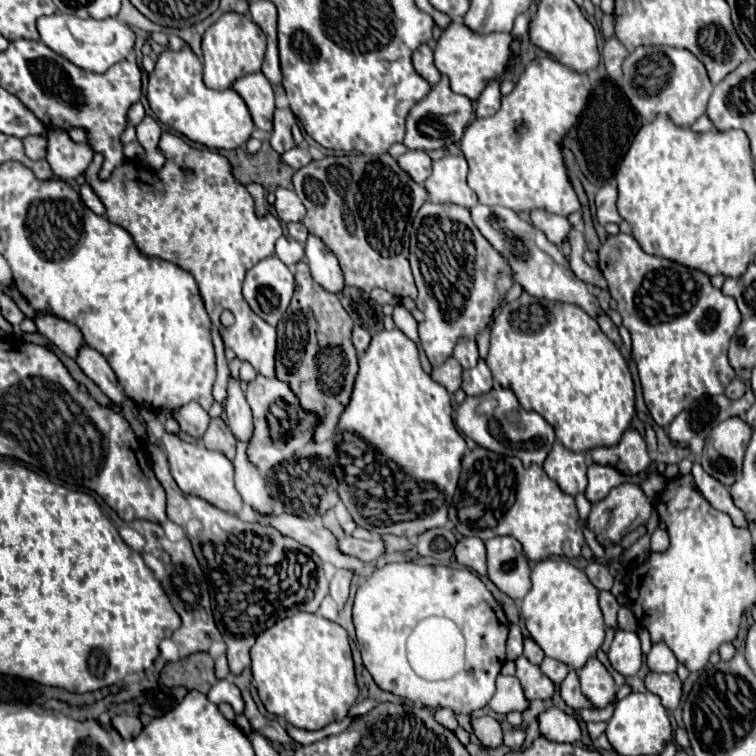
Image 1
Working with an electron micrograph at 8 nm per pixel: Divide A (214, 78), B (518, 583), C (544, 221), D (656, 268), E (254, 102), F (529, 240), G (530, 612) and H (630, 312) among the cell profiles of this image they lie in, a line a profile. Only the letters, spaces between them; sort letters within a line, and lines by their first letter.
A
B
C
D H
E
F
G

